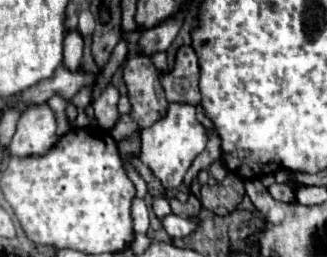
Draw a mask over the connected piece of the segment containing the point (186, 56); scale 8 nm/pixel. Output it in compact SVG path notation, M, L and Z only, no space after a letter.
M182 47L178 51L174 69L160 77L168 101L198 105L200 103L198 77L200 77L200 69L192 47Z

